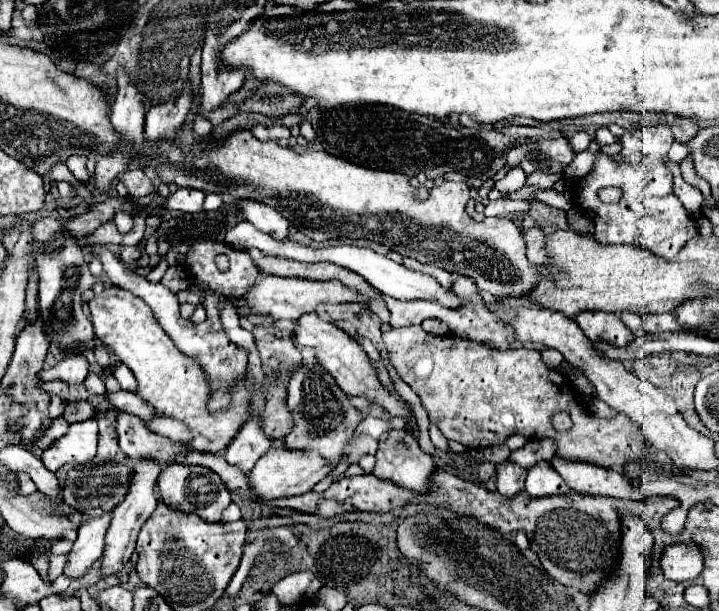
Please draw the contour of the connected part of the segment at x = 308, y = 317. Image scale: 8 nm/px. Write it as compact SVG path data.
M316 312L302 314L296 320L296 326L292 330L292 340L294 340L294 344L312 350L316 360L318 360L318 364L336 380L336 384L346 394L350 394L350 396L366 396L370 402L380 404L392 416L406 418L408 414L412 414L408 404L396 392L388 392L388 390L382 388L382 384L378 382L378 376L376 376L376 368L370 364L370 360L368 360L366 352L362 350L362 346L354 338L350 338L346 332L336 328L334 324L322 320Z

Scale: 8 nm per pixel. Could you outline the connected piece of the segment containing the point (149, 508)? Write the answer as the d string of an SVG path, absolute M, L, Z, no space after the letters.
M138 460L134 464L134 474L130 478L126 498L124 498L124 502L120 502L114 508L112 524L106 532L106 546L104 546L104 556L102 556L102 576L116 574L130 560L130 556L134 552L134 546L136 546L136 536L140 532L140 526L156 510L158 500L156 500L156 494L154 494L154 484L156 484L158 476L162 474L162 470L166 466L168 466L168 462L158 462L158 460Z

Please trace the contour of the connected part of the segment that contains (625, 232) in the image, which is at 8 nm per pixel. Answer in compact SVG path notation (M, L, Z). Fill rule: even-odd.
M664 124L646 126L646 128L638 128L638 130L624 130L624 134L618 138L618 142L622 144L622 156L626 160L622 164L616 164L614 160L610 160L610 156L596 154L592 170L582 178L580 190L576 192L576 204L582 210L588 210L588 214L592 216L592 220L596 224L596 232L594 232L596 242L600 242L600 244L632 244L632 246L642 246L650 254L654 254L658 258L672 260L686 246L686 242L690 238L698 236L696 222L690 218L690 214L686 212L682 202L672 192L672 172L666 166L666 154L670 150L672 142L674 142L672 130L668 126L664 126ZM606 186L616 186L616 188L624 190L624 196L622 196L622 200L618 204L604 204L604 202L600 202L598 190L602 190Z

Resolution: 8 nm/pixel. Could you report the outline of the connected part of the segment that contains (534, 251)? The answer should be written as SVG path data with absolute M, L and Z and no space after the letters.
M530 228L530 230L522 230L524 240L526 240L526 258L532 264L540 264L540 260L544 260L544 252L540 252L540 244L544 242L544 232L540 228Z

